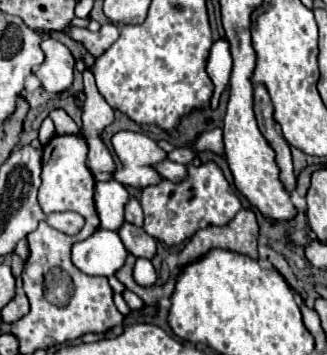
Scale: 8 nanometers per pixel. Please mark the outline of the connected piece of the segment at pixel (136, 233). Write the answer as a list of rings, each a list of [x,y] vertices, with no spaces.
[[[124,222],[120,226],[118,232],[120,240],[124,242],[126,250],[134,256],[142,256],[142,258],[152,258],[156,252],[156,240],[152,236],[148,236],[142,228],[136,228],[130,222]]]

